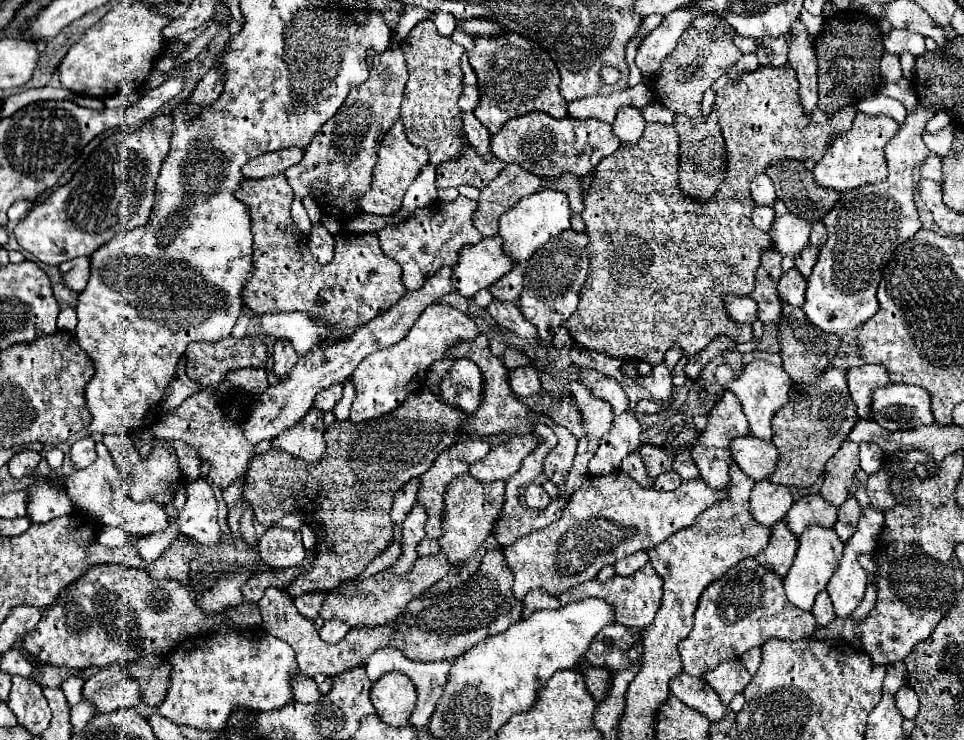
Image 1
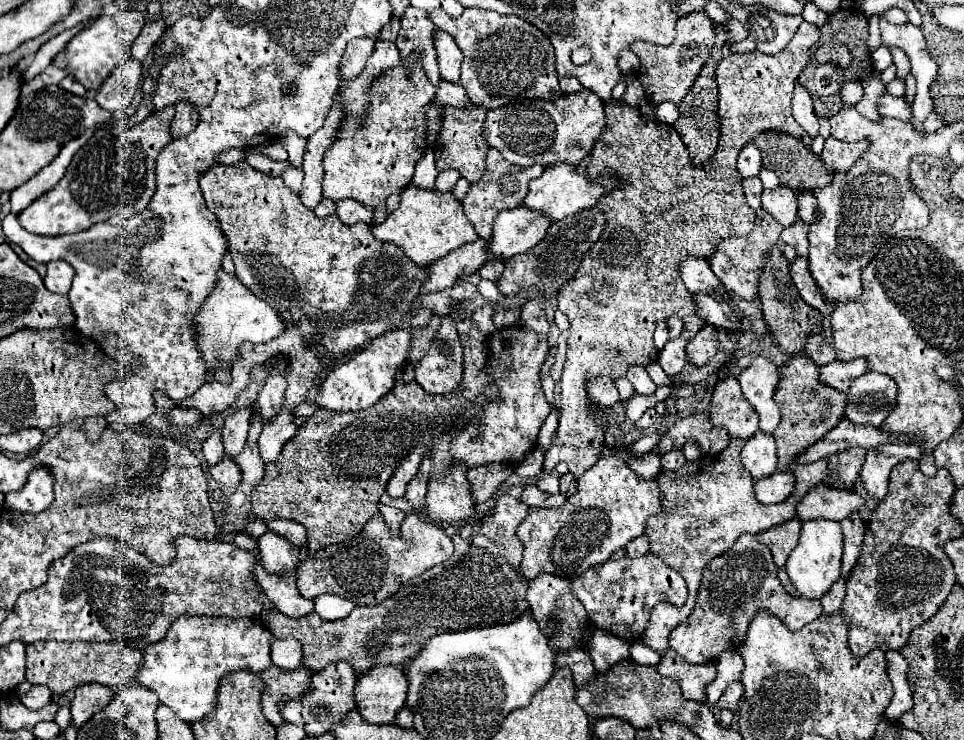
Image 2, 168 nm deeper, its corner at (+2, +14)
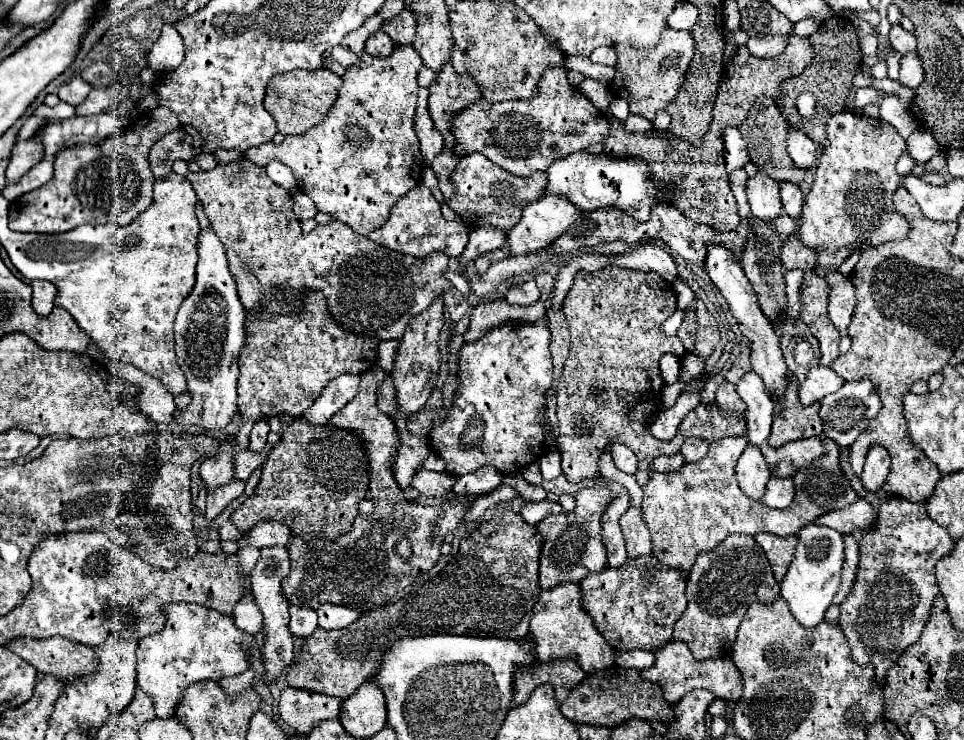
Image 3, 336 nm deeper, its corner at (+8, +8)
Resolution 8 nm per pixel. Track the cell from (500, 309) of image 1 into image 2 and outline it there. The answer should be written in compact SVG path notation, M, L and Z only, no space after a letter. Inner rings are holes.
M479 280L479 284L477 284L477 290L481 292L481 296L485 298L485 300L489 300L489 302L501 302L505 296L503 294L499 294L499 290L497 290L497 286L491 282L491 280Z

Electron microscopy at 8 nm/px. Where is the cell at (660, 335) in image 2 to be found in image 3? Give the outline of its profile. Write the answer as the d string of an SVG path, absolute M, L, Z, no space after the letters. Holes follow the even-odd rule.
M677 310L669 320L663 322L661 334L665 334L665 336L677 336L677 330L679 330L683 318L685 318L685 312L683 312L683 310Z

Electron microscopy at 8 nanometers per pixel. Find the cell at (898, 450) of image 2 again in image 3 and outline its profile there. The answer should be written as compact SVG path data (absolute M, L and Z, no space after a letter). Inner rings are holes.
M873 446L867 454L865 468L861 474L861 482L865 490L869 492L879 492L879 488L885 484L891 468L891 458L889 452L883 446Z

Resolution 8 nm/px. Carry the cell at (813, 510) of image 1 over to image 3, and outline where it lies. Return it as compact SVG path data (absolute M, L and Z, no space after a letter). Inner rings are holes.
M863 498L853 502L849 508L827 512L825 516L819 516L815 522L821 526L829 526L841 534L853 534L857 528L869 528L875 520L875 512L871 504Z

